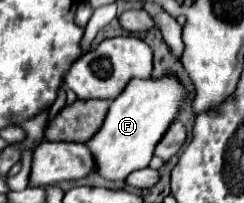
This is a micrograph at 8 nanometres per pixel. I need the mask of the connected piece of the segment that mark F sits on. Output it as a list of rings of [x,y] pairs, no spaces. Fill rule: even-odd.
[[[174,74],[146,80],[132,78],[126,84],[124,92],[110,104],[102,128],[88,142],[88,148],[92,148],[92,154],[96,158],[98,174],[108,180],[126,180],[130,172],[146,168],[154,156],[156,144],[178,118],[186,98],[188,90]]]

